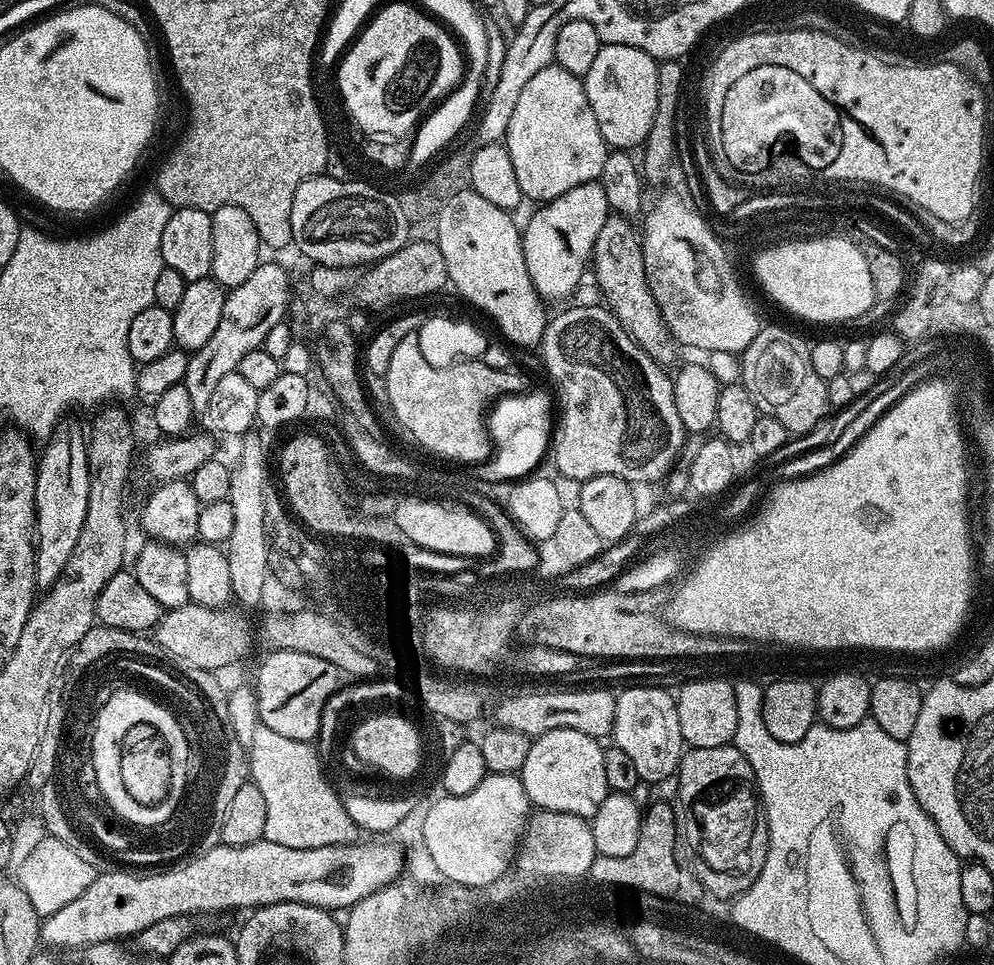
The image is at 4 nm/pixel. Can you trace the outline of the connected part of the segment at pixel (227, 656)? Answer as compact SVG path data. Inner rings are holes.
M191 602L167 609L154 627L154 635L169 657L177 656L184 666L201 668L210 673L242 659L252 640L242 617L231 616L228 610L207 608Z

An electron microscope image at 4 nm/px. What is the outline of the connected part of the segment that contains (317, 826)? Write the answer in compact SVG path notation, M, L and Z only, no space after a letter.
M258 723L254 730L254 736L250 744L246 748L248 770L250 773L251 783L256 784L258 790L262 792L262 798L266 804L266 826L263 839L270 842L278 842L278 846L290 846L291 848L317 848L318 846L338 846L339 844L354 844L361 839L362 829L359 825L351 820L350 814L344 809L343 802L336 795L336 789L331 783L329 785L324 781L326 777L325 769L320 769L322 763L321 757L317 753L317 749L313 747L307 740L295 740L294 738L285 738L284 735L278 734L274 730L270 730L265 724Z

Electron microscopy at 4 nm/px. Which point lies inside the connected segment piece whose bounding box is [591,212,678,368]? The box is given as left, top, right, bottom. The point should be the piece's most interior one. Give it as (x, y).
(617, 259)

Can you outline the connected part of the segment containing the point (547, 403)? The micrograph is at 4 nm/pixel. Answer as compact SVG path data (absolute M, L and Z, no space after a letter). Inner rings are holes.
M514 392L511 396L501 396L495 404L491 405L486 416L490 444L494 451L488 459L479 465L478 471L484 480L508 480L519 482L531 477L537 471L540 459L546 456L550 448L550 441L554 435L554 396L548 392Z

